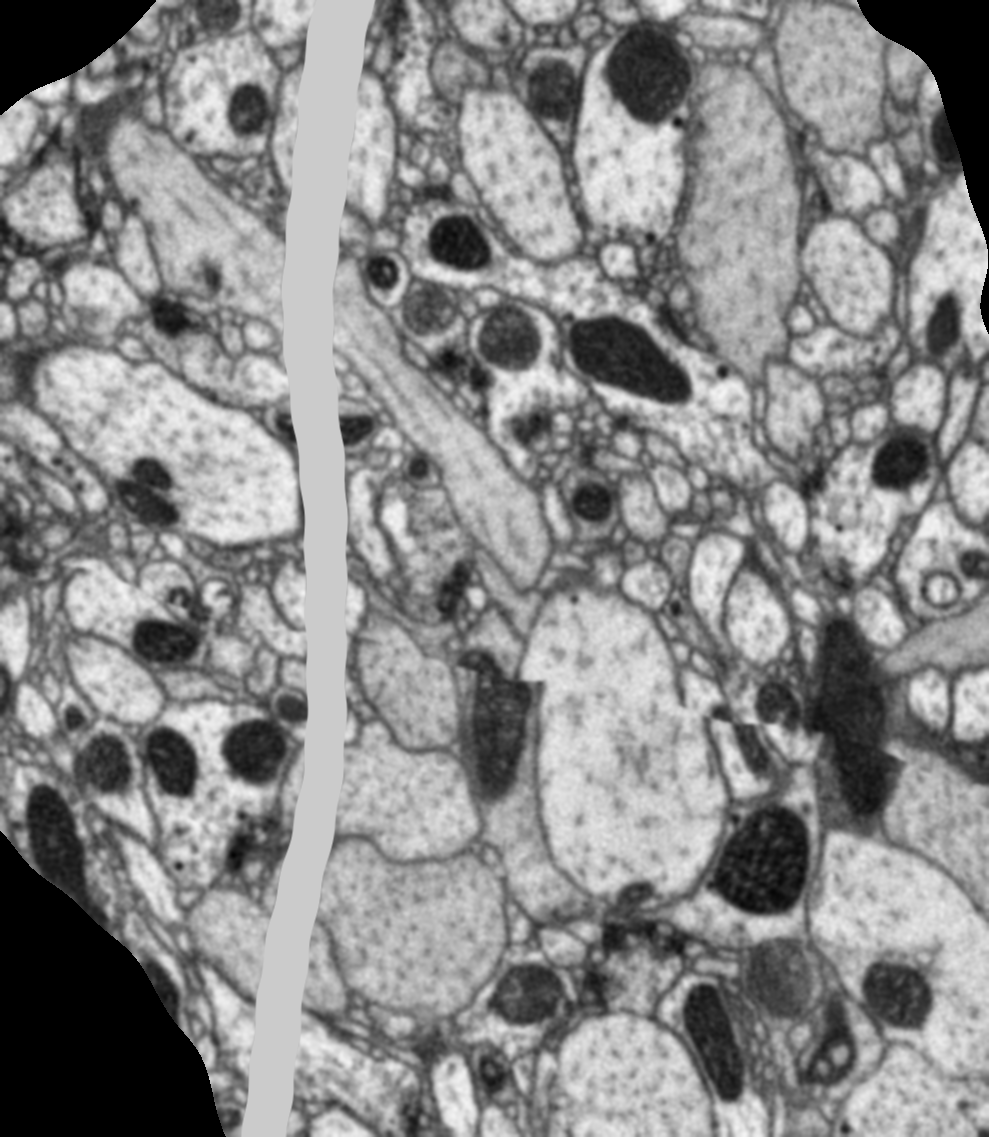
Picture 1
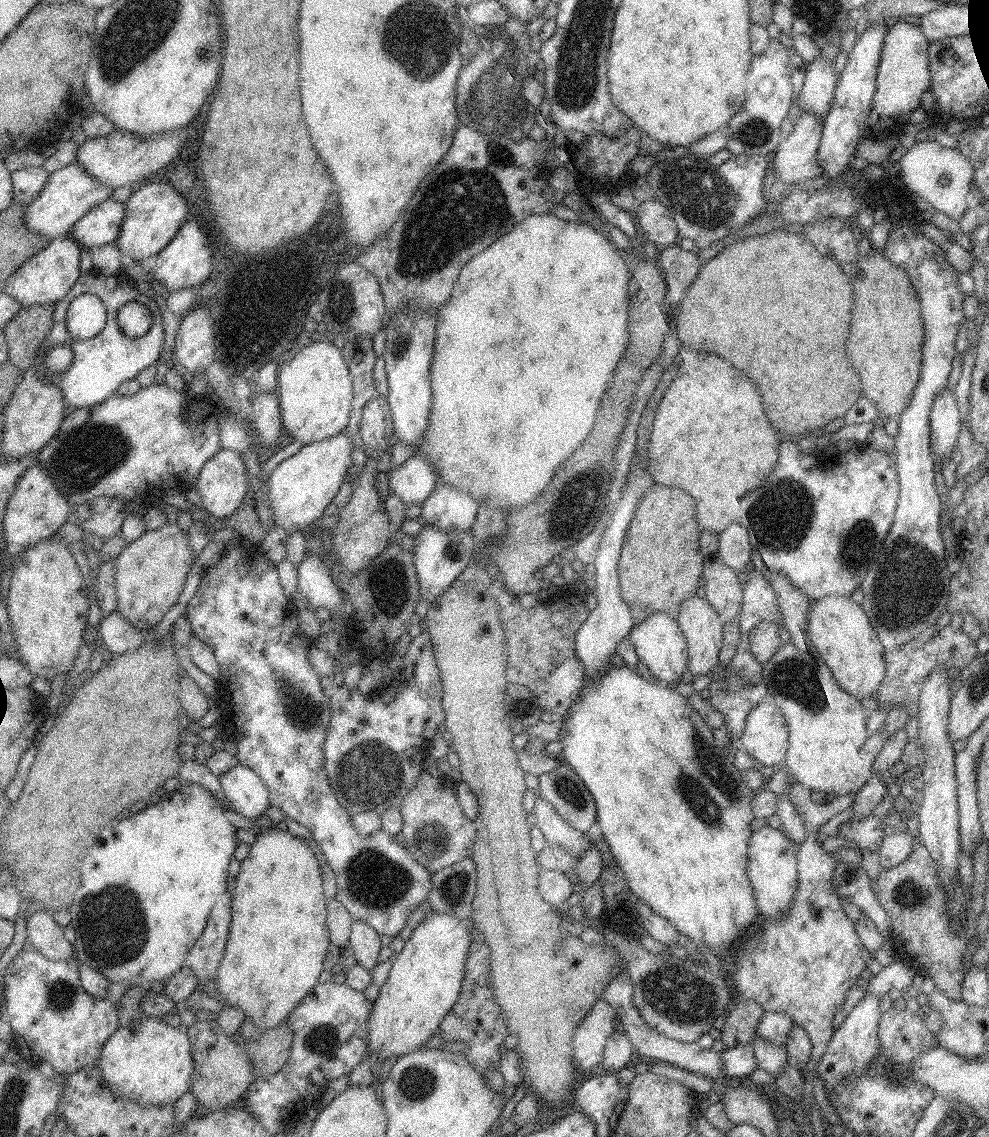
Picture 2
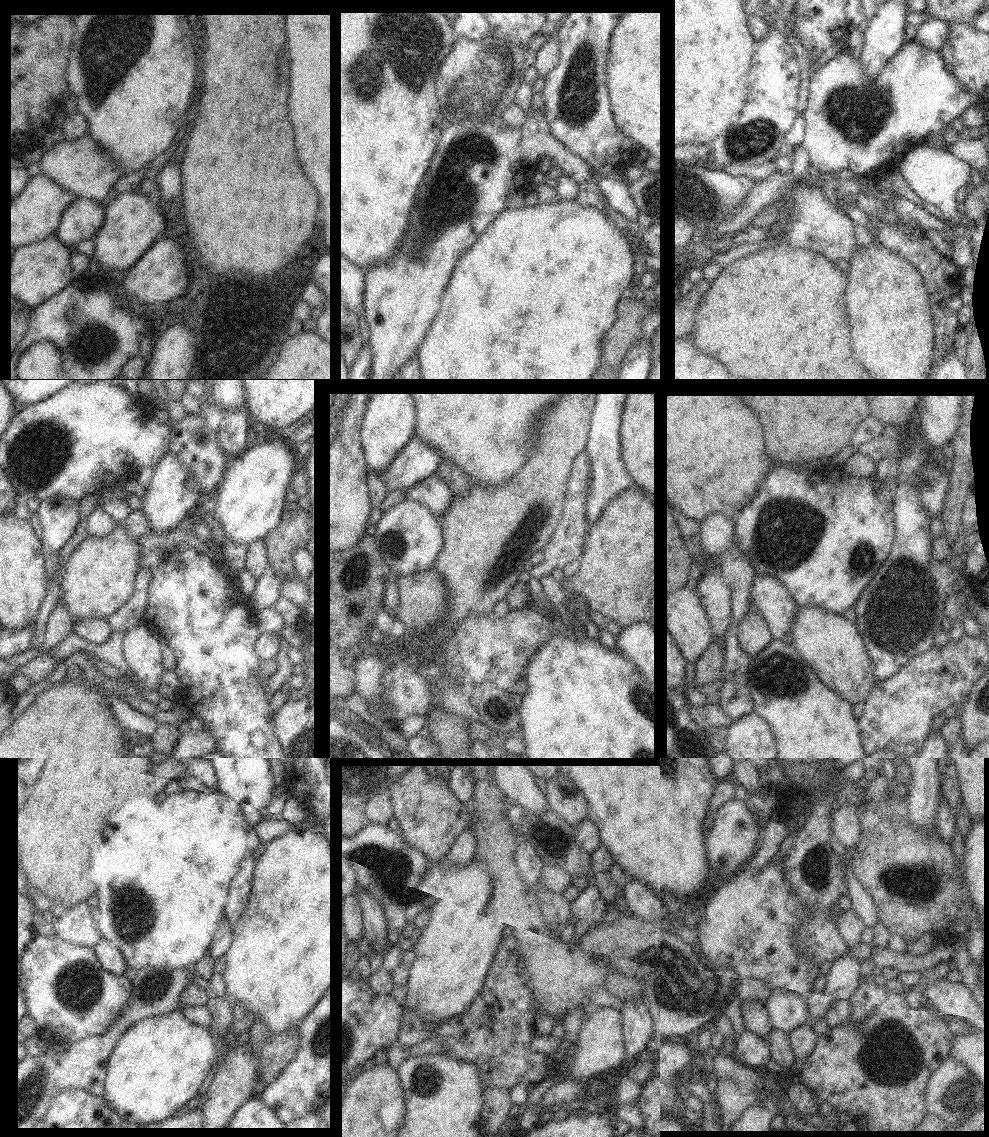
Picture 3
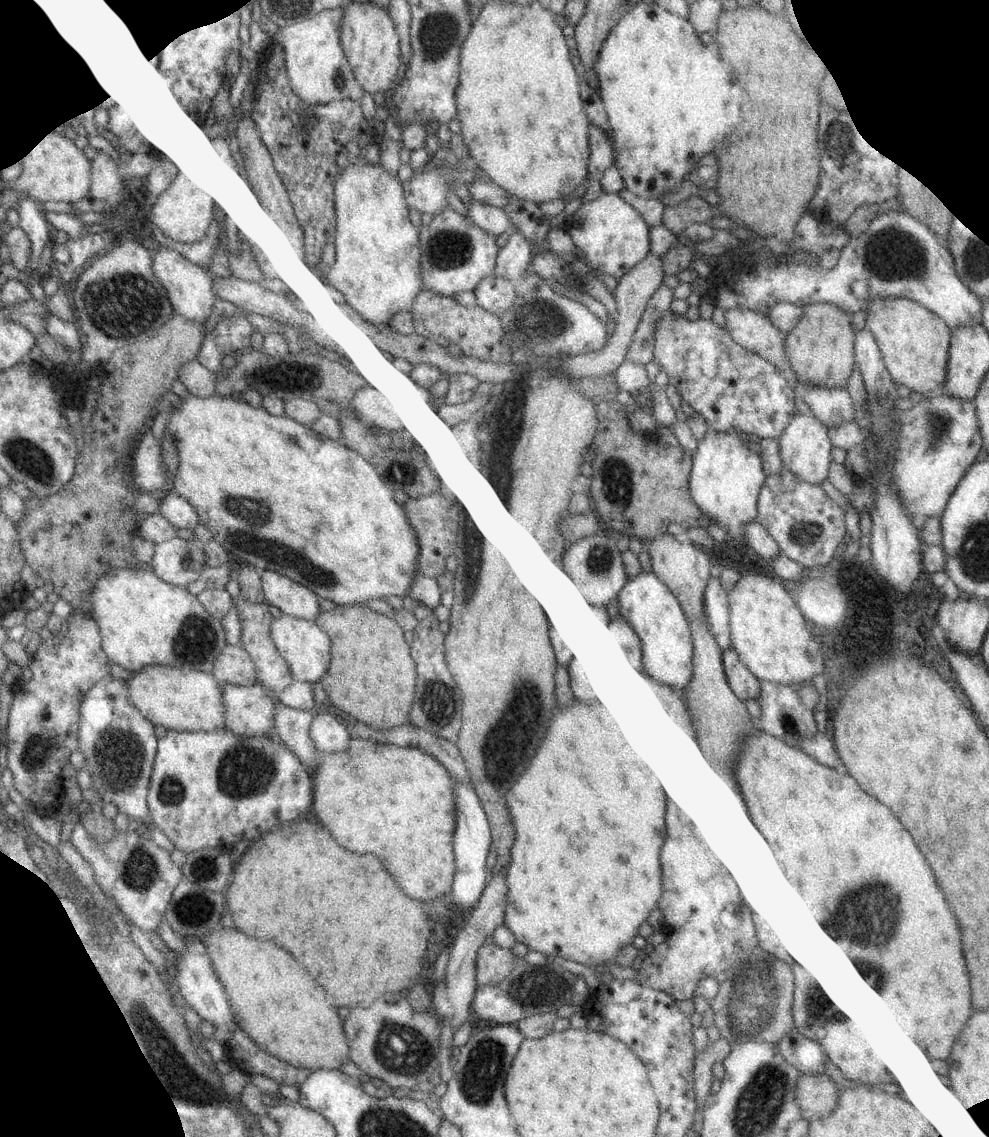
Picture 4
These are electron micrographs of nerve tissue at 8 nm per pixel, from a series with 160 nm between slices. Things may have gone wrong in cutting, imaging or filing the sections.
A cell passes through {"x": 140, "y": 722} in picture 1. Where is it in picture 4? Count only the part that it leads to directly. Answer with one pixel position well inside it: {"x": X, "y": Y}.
{"x": 181, "y": 699}

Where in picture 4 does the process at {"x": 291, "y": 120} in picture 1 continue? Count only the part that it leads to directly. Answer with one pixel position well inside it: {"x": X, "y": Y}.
{"x": 377, "y": 270}

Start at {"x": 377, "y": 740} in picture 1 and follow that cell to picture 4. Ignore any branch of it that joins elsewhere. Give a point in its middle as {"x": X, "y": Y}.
{"x": 400, "y": 803}

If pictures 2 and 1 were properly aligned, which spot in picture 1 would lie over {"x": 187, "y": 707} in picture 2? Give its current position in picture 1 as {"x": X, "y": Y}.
{"x": 698, "y": 291}

